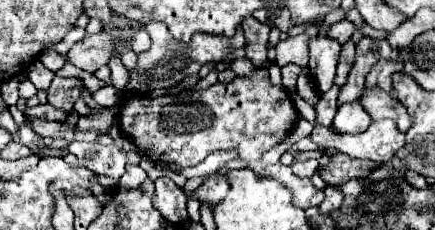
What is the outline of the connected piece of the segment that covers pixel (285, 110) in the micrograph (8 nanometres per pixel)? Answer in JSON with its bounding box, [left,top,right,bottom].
[118,69,324,209]

